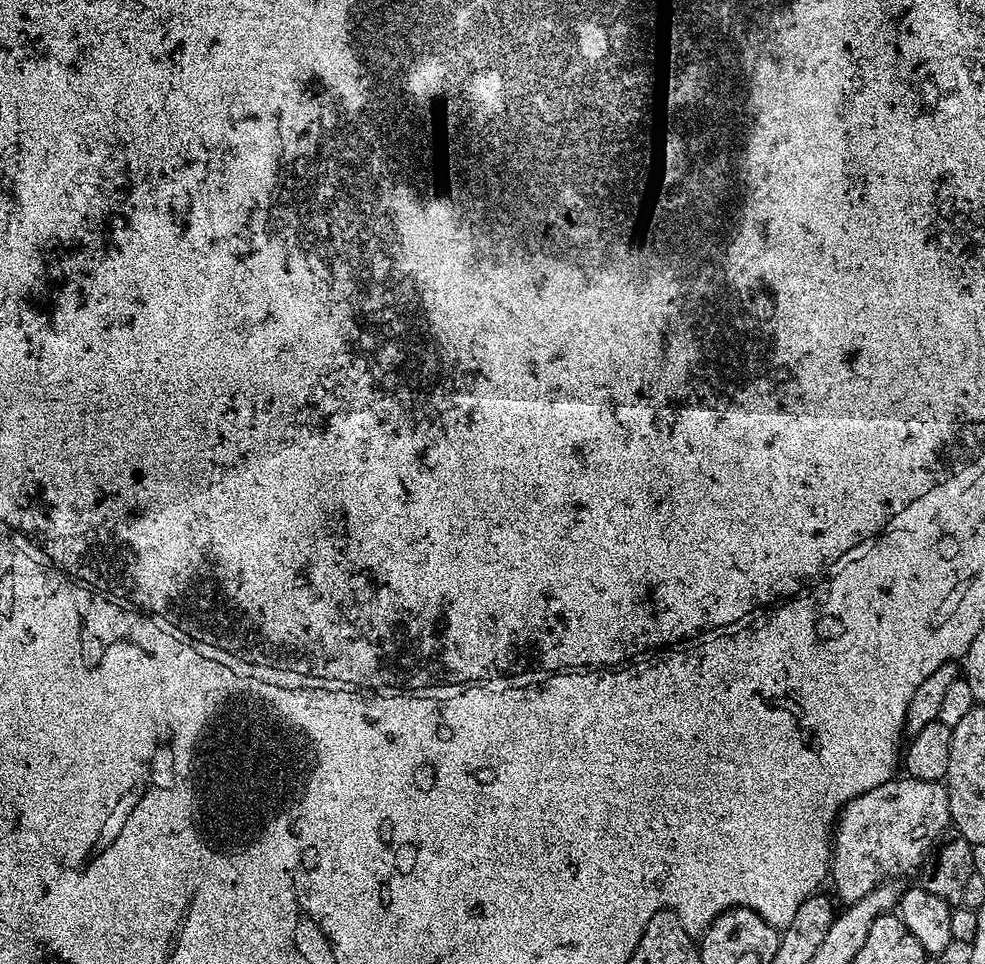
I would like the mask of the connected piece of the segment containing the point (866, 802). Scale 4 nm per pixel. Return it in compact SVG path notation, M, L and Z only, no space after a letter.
M903 779L887 780L882 786L854 798L840 813L834 829L830 865L830 884L836 887L834 896L837 901L844 900L843 903L849 905L866 898L866 894L870 894L870 890L874 890L880 884L885 884L887 880L893 878L903 877L903 872L910 871L912 867L915 869L925 859L922 850L930 850L926 847L928 798L942 794L945 785L941 783L938 786L932 786L932 780L930 780L930 786L928 786L928 780Z

